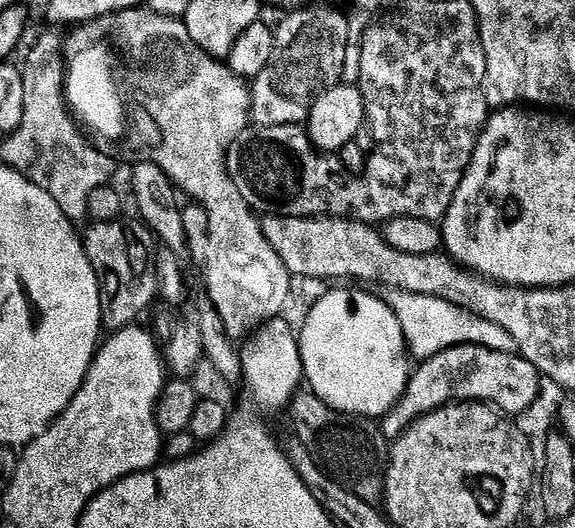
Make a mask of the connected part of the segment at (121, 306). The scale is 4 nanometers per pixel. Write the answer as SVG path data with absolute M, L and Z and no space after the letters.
M98 220L93 223L95 226L87 228L86 234L84 230L86 255L98 274L102 292L102 328L106 332L122 332L133 327L137 323L134 321L149 308L160 287L160 274L154 271L145 236L136 227L122 221Z

